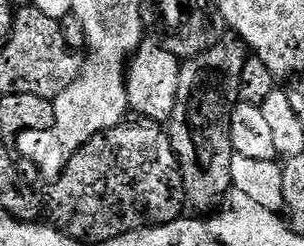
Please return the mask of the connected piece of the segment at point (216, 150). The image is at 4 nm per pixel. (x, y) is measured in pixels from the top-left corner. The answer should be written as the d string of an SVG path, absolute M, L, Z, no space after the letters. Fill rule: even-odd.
M227 34L217 46L209 46L209 50L197 54L192 60L182 61L177 102L165 131L179 163L182 193L190 207L192 204L195 208L218 209L232 191L231 110L239 95L241 70L245 70L248 58L247 45L238 36Z

